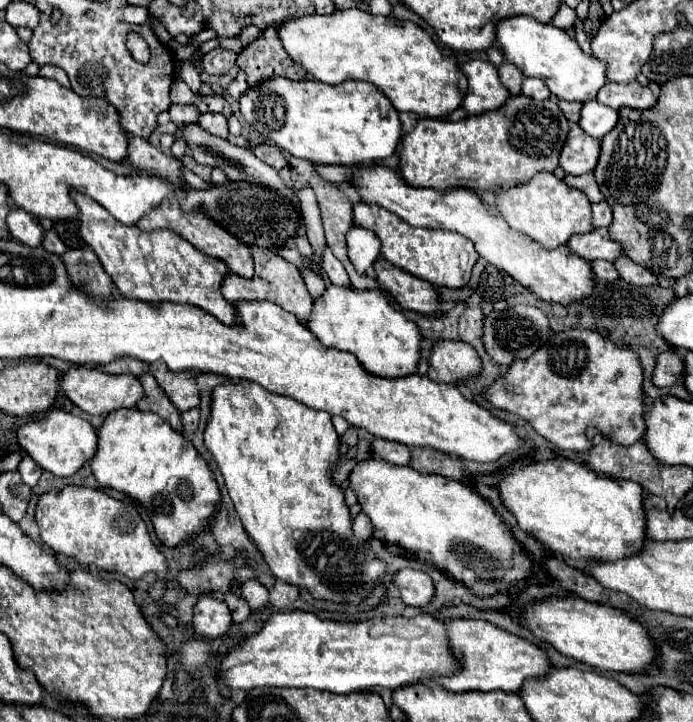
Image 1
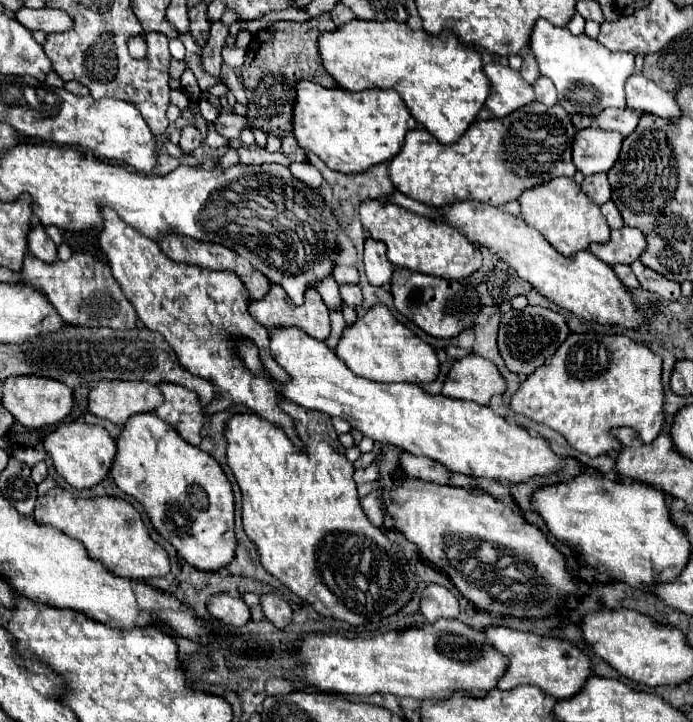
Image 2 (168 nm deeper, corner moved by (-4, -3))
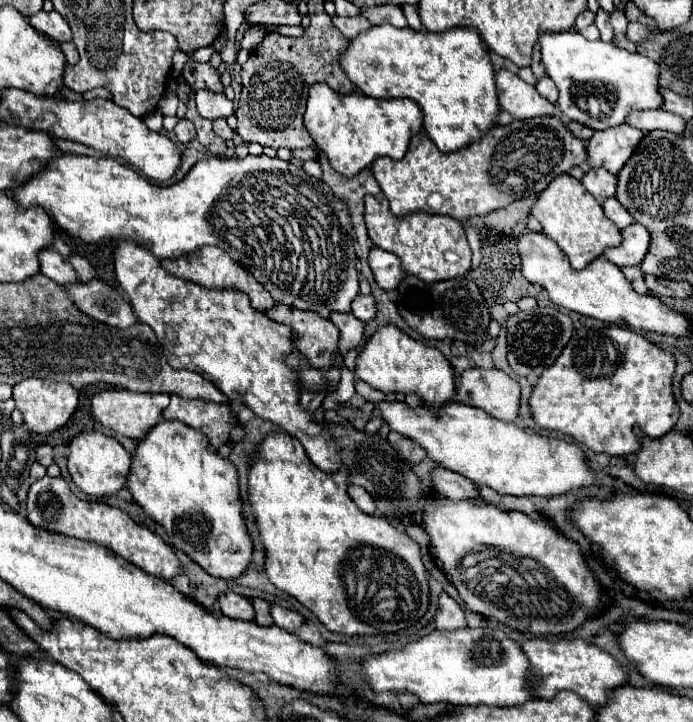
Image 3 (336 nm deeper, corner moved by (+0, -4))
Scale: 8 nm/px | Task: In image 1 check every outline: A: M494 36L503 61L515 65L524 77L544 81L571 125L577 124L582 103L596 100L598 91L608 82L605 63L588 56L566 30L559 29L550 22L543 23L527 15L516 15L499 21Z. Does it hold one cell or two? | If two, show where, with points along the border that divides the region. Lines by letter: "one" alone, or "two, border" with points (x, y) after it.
A: two, border (555, 98), (578, 101), (581, 104)

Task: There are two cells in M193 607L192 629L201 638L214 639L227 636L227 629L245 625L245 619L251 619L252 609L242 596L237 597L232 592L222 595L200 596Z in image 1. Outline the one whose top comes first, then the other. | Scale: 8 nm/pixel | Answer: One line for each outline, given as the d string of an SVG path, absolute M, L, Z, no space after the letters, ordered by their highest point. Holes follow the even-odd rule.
M232 592L224 593L220 595L224 603L229 608L229 612L231 613L232 617L232 624L236 626L245 625L245 619L251 619L252 609L247 604L245 599L242 599L242 596L237 597Z
M204 594L198 600L193 607L192 629L207 641L229 635L227 629L233 627L232 617L222 598Z

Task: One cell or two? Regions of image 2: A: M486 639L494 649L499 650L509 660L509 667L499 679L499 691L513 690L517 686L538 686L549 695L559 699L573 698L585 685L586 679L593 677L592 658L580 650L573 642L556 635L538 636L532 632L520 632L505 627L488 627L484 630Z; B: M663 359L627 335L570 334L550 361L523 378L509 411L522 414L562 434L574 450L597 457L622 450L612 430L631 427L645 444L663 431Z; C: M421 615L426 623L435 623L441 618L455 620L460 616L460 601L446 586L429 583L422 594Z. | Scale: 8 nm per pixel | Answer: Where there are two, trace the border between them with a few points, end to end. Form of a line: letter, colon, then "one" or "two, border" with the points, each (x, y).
A: one
B: one
C: one

